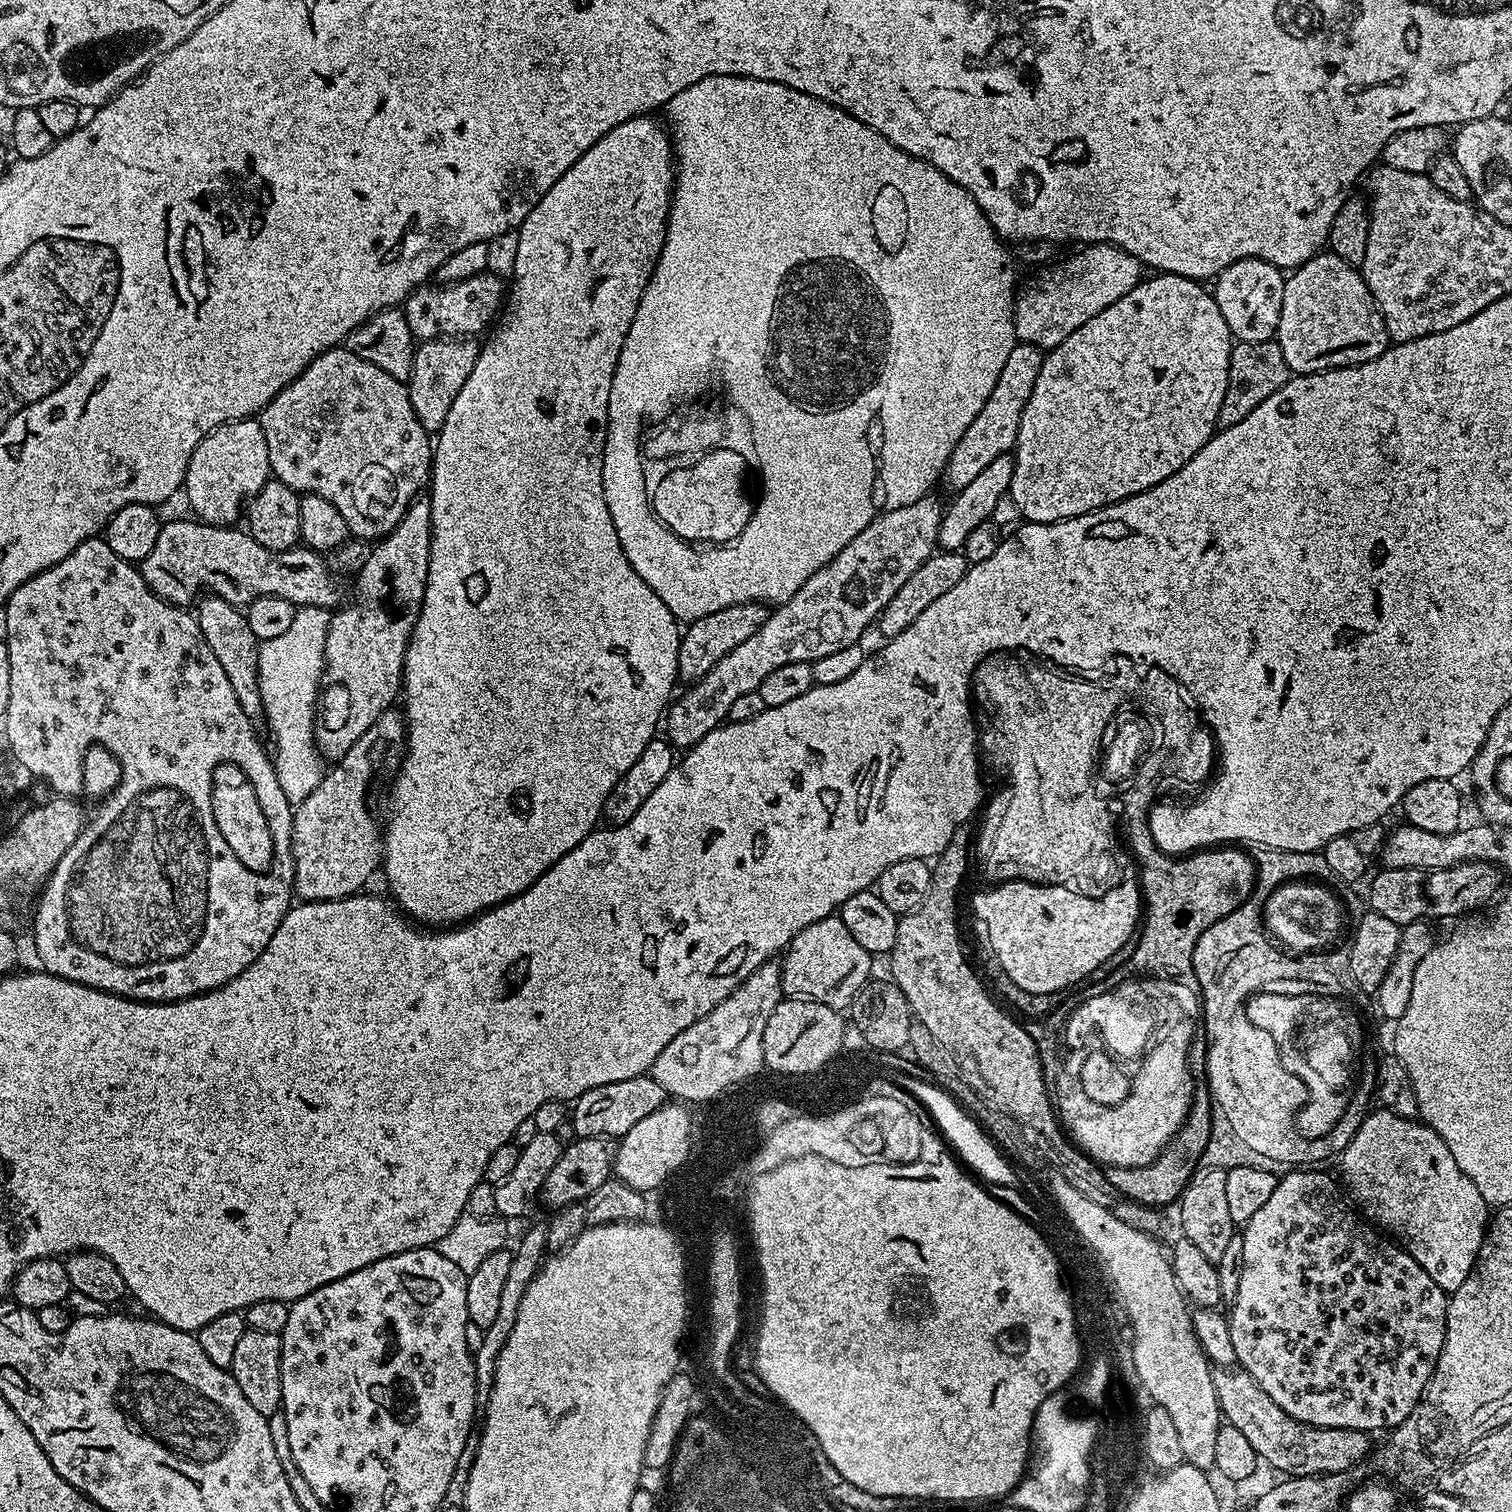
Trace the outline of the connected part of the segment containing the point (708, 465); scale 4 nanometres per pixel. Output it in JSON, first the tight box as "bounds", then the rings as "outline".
{"bounds":[643,452,765,544],"outline":[[[718,452],[702,460],[698,466],[686,466],[680,460],[666,458],[662,461],[660,476],[643,477],[643,485],[650,487],[646,503],[657,508],[657,513],[664,517],[673,528],[676,528],[678,535],[689,538],[693,544],[700,544],[705,539],[723,540],[734,542],[742,530],[748,524],[748,494],[746,494],[746,480],[764,480],[765,474],[762,468],[746,468],[742,458],[730,452]]]}

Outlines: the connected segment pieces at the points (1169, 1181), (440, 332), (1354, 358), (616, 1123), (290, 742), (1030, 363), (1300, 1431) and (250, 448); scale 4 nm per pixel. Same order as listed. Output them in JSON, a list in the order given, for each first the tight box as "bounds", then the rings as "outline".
[{"bounds":[1106,1086,1211,1206],"outline":[[[1200,1086],[1195,1089],[1183,1124],[1176,1131],[1176,1135],[1168,1141],[1167,1146],[1160,1149],[1159,1156],[1141,1168],[1109,1167],[1106,1172],[1108,1181],[1113,1184],[1121,1197],[1142,1205],[1159,1206],[1179,1201],[1188,1184],[1188,1179],[1200,1164],[1202,1154],[1206,1150],[1206,1142],[1210,1142],[1211,1125],[1211,1098],[1207,1087]]]},{"bounds":[402,271,506,342],"outline":[[[489,271],[474,274],[458,284],[440,284],[435,286],[436,288],[432,287],[417,288],[402,305],[413,337],[420,342],[441,338],[475,337],[475,332],[482,331],[488,323],[491,325],[497,319],[506,296],[505,281]]]},{"bounds":[1274,250,1390,374],"outline":[[[1330,250],[1312,256],[1285,279],[1282,314],[1278,318],[1274,339],[1282,346],[1282,358],[1286,358],[1286,366],[1292,374],[1358,366],[1362,362],[1376,360],[1390,346],[1386,322],[1376,308],[1361,269],[1338,258]]]},{"bounds":[570,1074,669,1138],"outline":[[[650,1074],[626,1078],[622,1082],[610,1082],[606,1086],[594,1086],[594,1090],[586,1090],[571,1105],[570,1119],[577,1137],[603,1136],[605,1138],[619,1138],[626,1134],[642,1118],[654,1114],[669,1099],[666,1090],[654,1082]]]},{"bounds":[258,607,329,805],"outline":[[[301,607],[296,613],[294,623],[290,625],[290,630],[285,630],[278,638],[263,641],[258,654],[258,682],[264,707],[262,716],[263,719],[268,719],[268,728],[272,731],[272,764],[276,767],[282,794],[286,794],[286,798],[293,805],[300,804],[318,787],[322,775],[322,757],[316,750],[314,726],[318,707],[318,681],[324,670],[324,639],[328,633],[329,619],[329,613],[323,608]]]},{"bounds":[942,342,1045,494],"outline":[[[1018,342],[1014,350],[1010,350],[1002,374],[998,374],[998,382],[994,382],[994,390],[990,390],[990,398],[986,398],[982,410],[978,410],[978,418],[966,426],[966,434],[958,438],[958,446],[952,448],[946,462],[942,484],[949,488],[949,493],[955,494],[970,486],[970,482],[974,482],[974,478],[994,462],[994,458],[1007,456],[1015,449],[1022,410],[1026,410],[1026,402],[1030,402],[1030,390],[1034,390],[1034,382],[1038,382],[1038,370],[1042,370],[1044,357],[1045,353],[1033,344]]]},{"bounds":[1212,1367,1369,1477],"outline":[[[1217,1367],[1212,1378],[1221,1417],[1249,1440],[1265,1465],[1284,1472],[1280,1474],[1285,1477],[1352,1472],[1352,1464],[1358,1463],[1368,1452],[1369,1433],[1349,1428],[1319,1428],[1290,1418],[1290,1414],[1254,1382],[1252,1375],[1239,1367]]]},{"bounds":[184,418,272,526],"outline":[[[249,418],[246,420],[234,420],[227,424],[223,424],[220,428],[214,429],[210,435],[204,436],[202,442],[198,442],[198,446],[194,450],[194,454],[190,458],[190,466],[186,470],[186,478],[184,479],[184,488],[188,492],[188,504],[193,508],[195,515],[199,517],[205,524],[219,524],[221,526],[232,526],[237,523],[236,519],[241,519],[242,509],[247,501],[254,498],[254,494],[258,494],[258,490],[262,490],[264,483],[270,479],[272,467],[270,466],[270,454],[266,454],[266,438],[262,434],[262,426],[259,419]]]}]

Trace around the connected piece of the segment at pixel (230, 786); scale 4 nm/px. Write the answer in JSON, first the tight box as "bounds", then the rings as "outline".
{"bounds":[212,764,274,872],"outline":[[[219,764],[212,775],[212,805],[214,806],[214,822],[226,838],[226,846],[234,850],[238,862],[255,872],[268,872],[268,863],[274,860],[272,850],[272,831],[266,822],[266,814],[250,808],[250,789],[244,779],[244,771],[236,764]]]}

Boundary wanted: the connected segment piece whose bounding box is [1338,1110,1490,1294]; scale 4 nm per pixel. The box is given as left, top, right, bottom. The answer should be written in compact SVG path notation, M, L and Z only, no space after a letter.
M1372 1110L1365 1115L1364 1121L1360 1123L1354 1134L1354 1138L1345 1146L1344 1151L1338 1157L1340 1172L1344 1175L1343 1187L1346 1189L1347 1195L1358 1205L1359 1211L1377 1229L1387 1233L1395 1243L1410 1254L1410 1258L1414 1258L1414 1262L1418 1262L1418 1266L1422 1266L1422 1270L1426 1270L1426 1274L1430 1274L1430 1278L1434 1278L1434 1282L1438 1282L1440 1289L1451 1294L1454 1290L1458 1290L1458 1286L1462 1286L1462 1282L1466 1282L1468 1273L1476 1264L1476 1255L1484 1241L1484 1233L1490 1219L1490 1205L1484 1201L1482 1194L1478 1194L1478 1186L1474 1186L1474 1182L1470 1182L1470 1178L1466 1178L1466 1174L1462 1174L1462 1170L1458 1170L1458 1162L1454 1162L1454 1154L1450 1154L1446 1142L1442 1142L1440 1135L1429 1124L1425 1124L1419 1119L1407 1120L1387 1110L1379 1111Z

